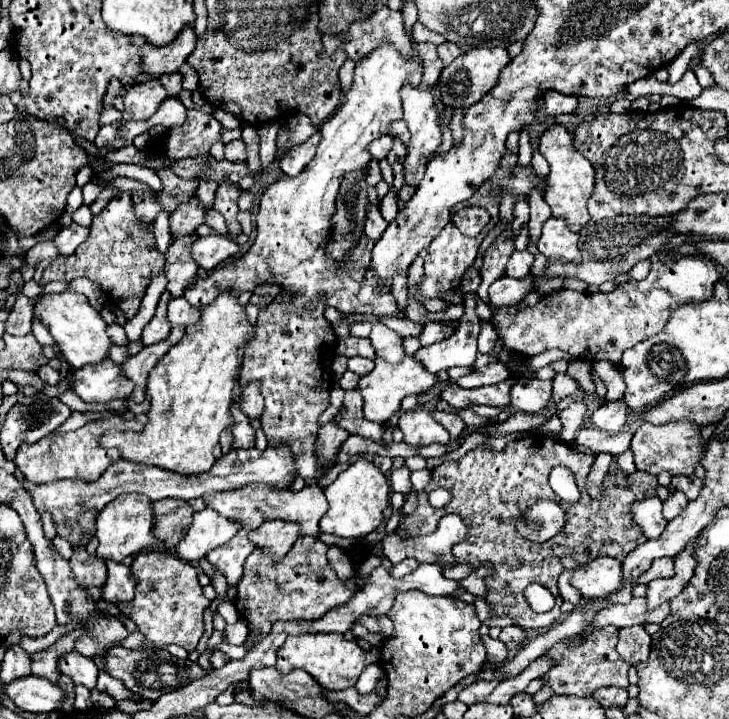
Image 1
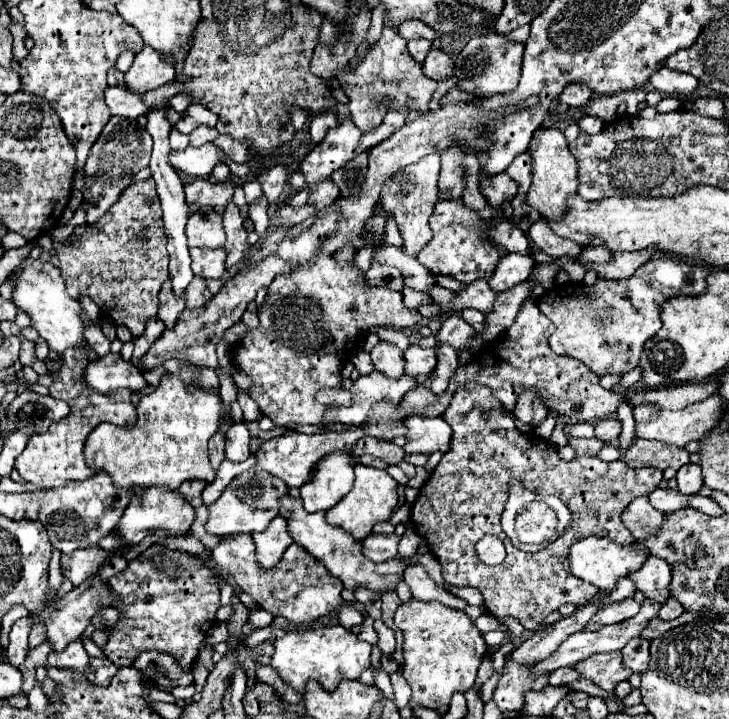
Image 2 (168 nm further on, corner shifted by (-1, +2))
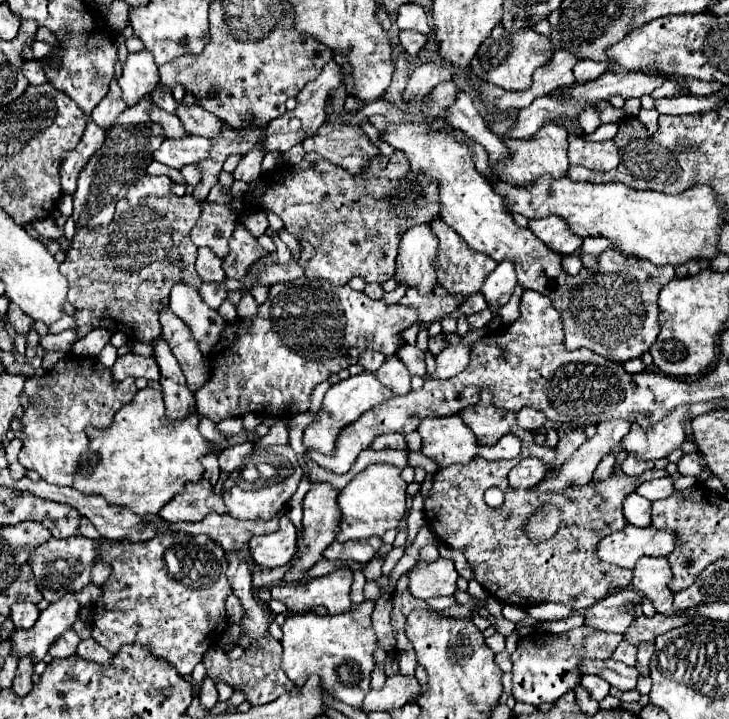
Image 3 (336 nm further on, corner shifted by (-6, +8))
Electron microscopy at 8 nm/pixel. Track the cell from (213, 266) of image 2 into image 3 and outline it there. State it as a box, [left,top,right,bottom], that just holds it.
[195,248,225,282]

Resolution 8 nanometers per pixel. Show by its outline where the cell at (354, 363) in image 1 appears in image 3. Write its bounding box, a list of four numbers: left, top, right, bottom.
[359,350,385,372]

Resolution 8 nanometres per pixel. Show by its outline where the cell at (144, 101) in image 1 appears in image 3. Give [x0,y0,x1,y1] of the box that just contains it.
[91,78,127,130]

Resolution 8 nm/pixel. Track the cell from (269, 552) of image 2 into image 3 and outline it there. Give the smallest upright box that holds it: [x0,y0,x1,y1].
[249,516,297,566]

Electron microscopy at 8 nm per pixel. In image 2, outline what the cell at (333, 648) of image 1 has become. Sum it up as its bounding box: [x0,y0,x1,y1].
[272,626,372,692]

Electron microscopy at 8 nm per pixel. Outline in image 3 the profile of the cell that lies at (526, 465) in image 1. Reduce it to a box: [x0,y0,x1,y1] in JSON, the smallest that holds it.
[425,392,667,610]

